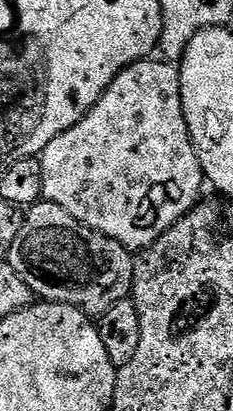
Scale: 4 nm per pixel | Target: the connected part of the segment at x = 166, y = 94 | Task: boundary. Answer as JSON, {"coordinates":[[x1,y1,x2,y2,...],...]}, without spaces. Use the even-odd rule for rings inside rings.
{"coordinates":[[147,57,140,63,133,63,131,67,125,67,117,77,108,85,108,89,100,97,97,105,88,112,72,129,60,133,42,151,42,199,48,203,60,205,64,213,76,217,86,227,99,231,104,237,124,245,132,253,141,253,154,246,159,237,166,234,174,224,190,214,199,202,198,194,204,188,204,176,202,166,194,152,194,146,188,133,188,121,184,121,184,105,182,104,182,86,180,85,180,70,173,62,163,61,158,57]]}

